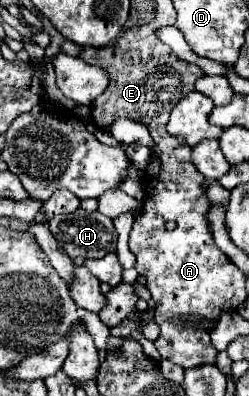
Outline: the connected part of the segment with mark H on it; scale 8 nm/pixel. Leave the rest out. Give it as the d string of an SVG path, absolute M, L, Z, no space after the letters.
M78 208L76 212L70 214L58 214L58 218L52 218L48 222L48 228L52 236L58 240L58 244L66 250L66 254L74 260L74 264L82 264L86 258L102 258L110 252L116 252L116 240L118 232L112 224L110 218L106 218L100 212L86 212Z

